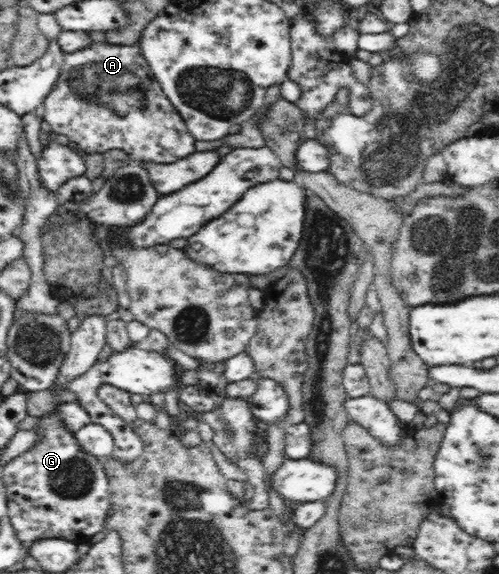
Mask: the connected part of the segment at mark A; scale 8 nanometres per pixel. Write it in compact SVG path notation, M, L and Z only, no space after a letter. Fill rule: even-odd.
M92 41L88 46L77 50L76 52L64 53L63 65L60 69L60 74L55 84L55 87L48 93L45 101L42 104L40 114L51 127L52 132L56 135L62 134L69 137L71 145L73 145L83 155L107 152L108 150L122 150L128 154L131 161L135 164L142 166L143 163L157 163L157 164L172 164L177 162L196 151L196 140L190 135L184 119L179 112L172 106L169 98L164 94L159 82L155 80L152 75L150 65L147 64L146 59L143 57L139 43L126 45L113 45L110 43L100 43Z

